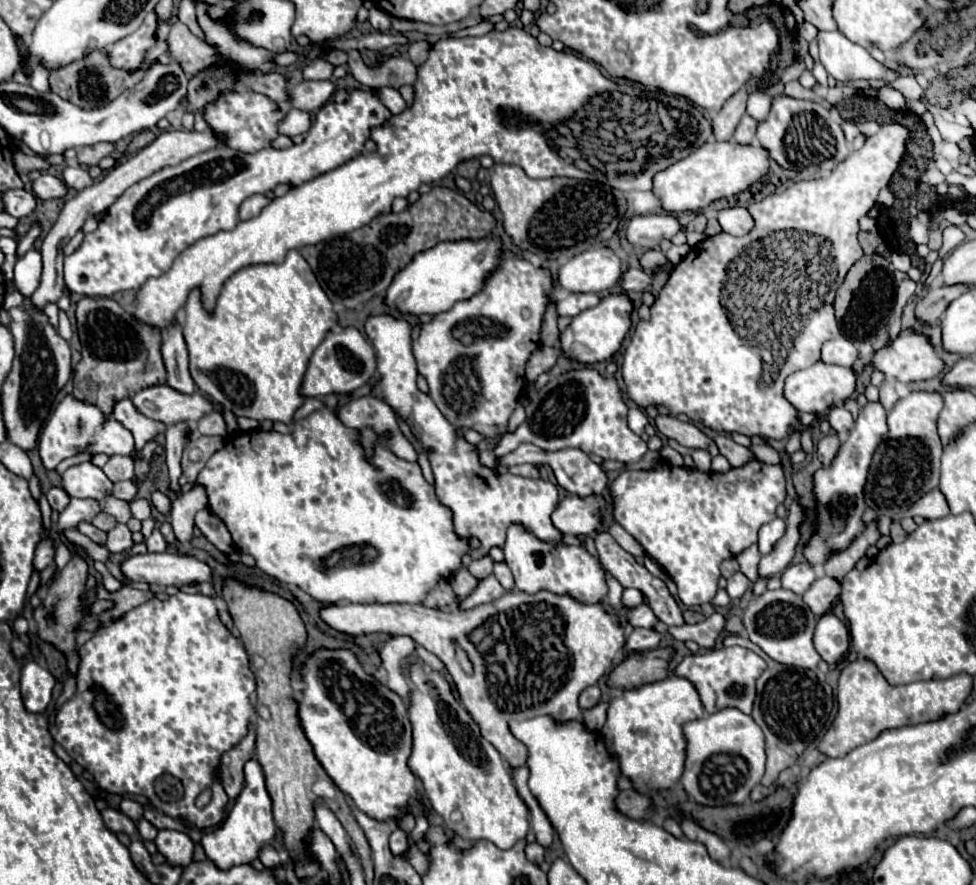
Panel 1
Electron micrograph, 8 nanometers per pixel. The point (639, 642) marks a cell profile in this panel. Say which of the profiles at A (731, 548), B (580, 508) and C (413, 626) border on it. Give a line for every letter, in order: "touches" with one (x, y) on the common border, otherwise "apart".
A: apart
B: apart
C: touches (624, 642)

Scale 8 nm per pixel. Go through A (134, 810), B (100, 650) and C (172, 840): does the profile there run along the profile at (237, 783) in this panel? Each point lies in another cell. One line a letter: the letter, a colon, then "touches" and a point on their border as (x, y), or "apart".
A: apart
B: touches (220, 767)
C: apart

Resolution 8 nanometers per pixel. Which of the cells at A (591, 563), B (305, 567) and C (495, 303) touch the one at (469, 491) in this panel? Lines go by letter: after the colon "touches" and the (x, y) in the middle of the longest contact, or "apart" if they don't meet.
A: touches (528, 531)
B: touches (450, 511)
C: touches (443, 414)

